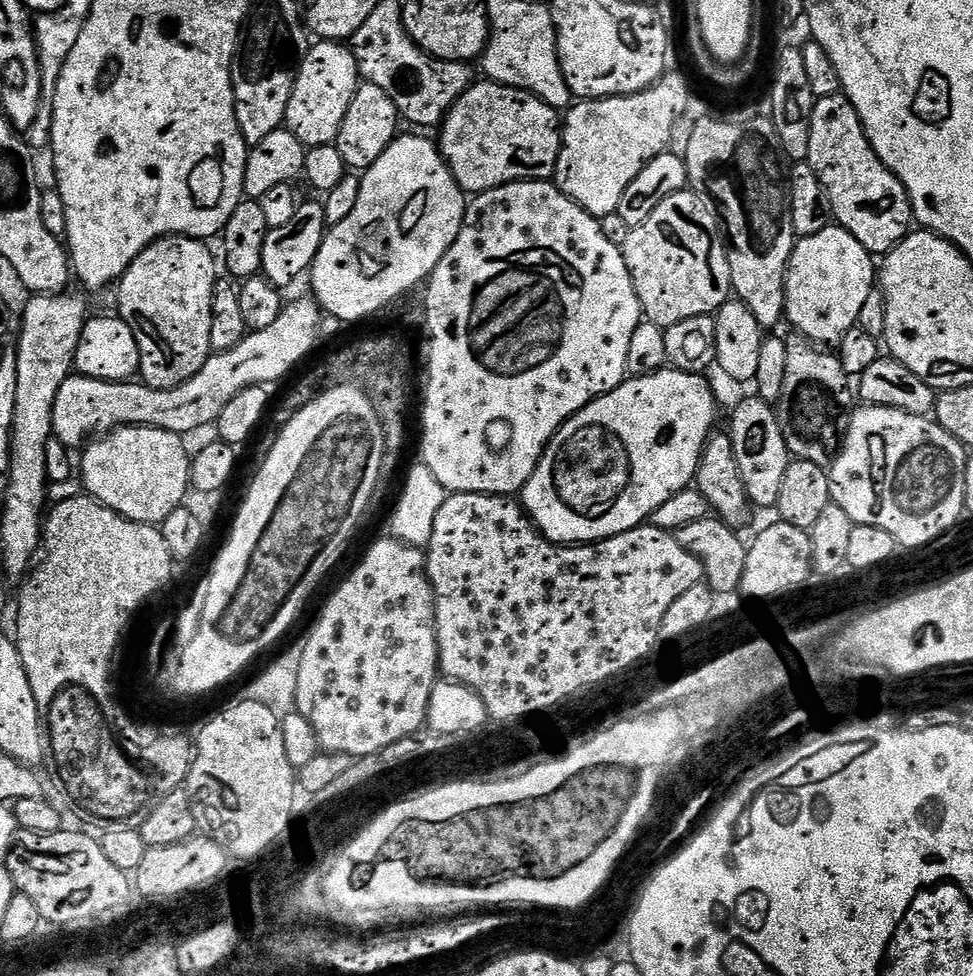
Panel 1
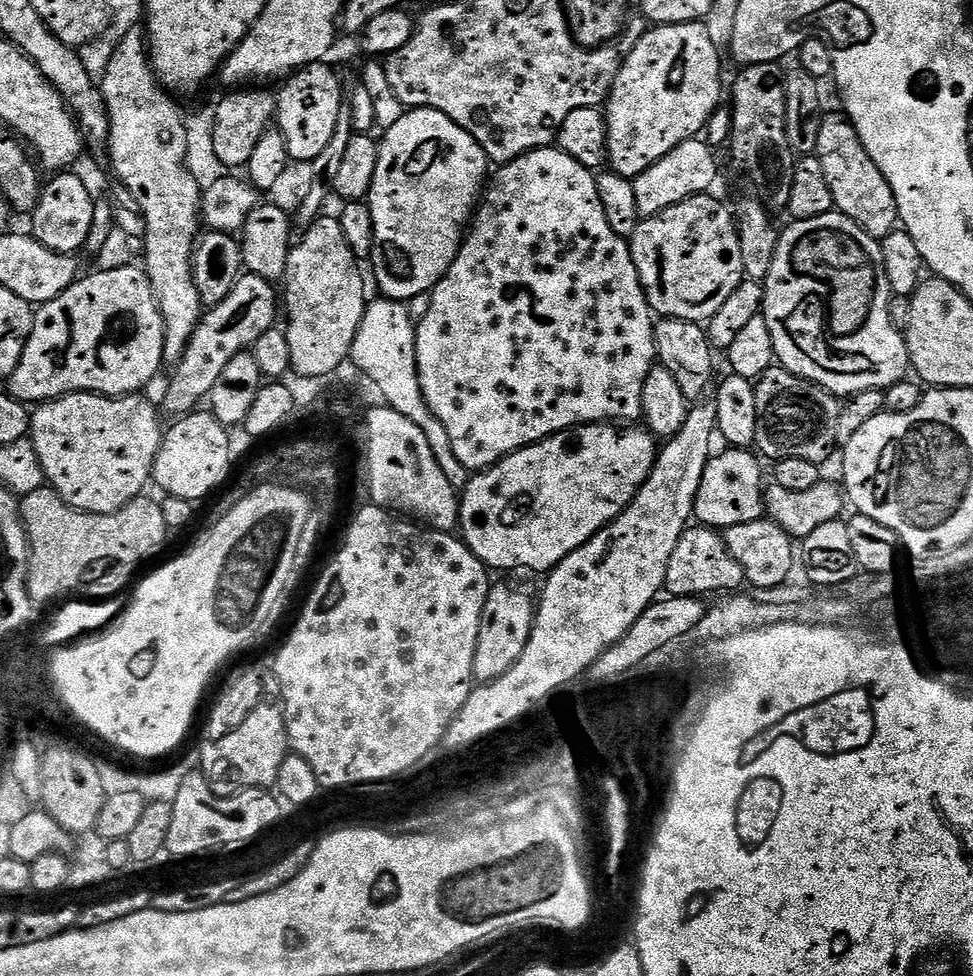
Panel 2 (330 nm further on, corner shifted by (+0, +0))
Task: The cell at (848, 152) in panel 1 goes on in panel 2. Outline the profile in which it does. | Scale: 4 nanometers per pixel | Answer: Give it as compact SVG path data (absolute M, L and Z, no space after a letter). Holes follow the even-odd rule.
M829 111L825 115L818 130L818 146L814 154L822 162L822 174L826 174L826 182L830 182L830 194L834 194L836 203L835 211L862 226L870 238L882 241L886 234L898 228L900 211L896 205L896 193L890 190L890 182L886 182L882 170L878 170L874 158L866 154L866 146L862 146L862 138L858 138L852 121L847 115L837 112Z

